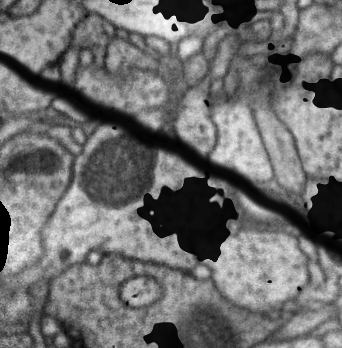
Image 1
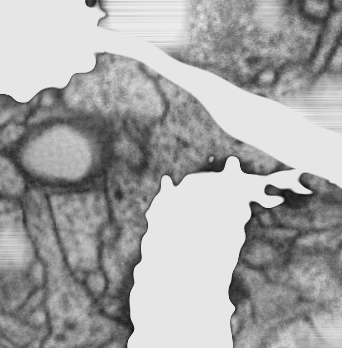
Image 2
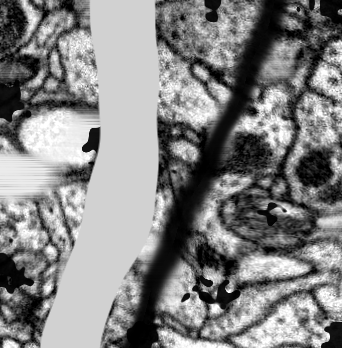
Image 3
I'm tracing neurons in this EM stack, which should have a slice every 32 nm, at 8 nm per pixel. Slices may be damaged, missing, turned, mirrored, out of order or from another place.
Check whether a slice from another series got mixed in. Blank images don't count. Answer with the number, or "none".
none

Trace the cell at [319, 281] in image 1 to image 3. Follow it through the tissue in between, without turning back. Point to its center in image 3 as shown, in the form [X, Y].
[56, 69]

